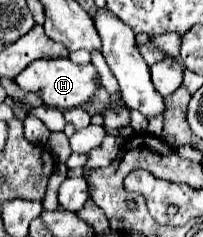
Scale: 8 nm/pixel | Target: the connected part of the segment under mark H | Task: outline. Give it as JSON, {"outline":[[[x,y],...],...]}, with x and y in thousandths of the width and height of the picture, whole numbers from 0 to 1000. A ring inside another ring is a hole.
{"outline":[[[286,241],[286,249],[197,249],[177,266],[148,266],[128,283],[128,300],[108,300],[79,325],[79,350],[128,376],[128,384],[187,384],[207,401],[207,426],[227,443],[256,451],[296,451],[296,460],[345,460],[345,451],[394,451],[414,443],[453,401],[473,401],[473,384],[502,367],[483,342],[483,308],[473,283],[453,266],[424,274],[374,274],[325,241]]]}

